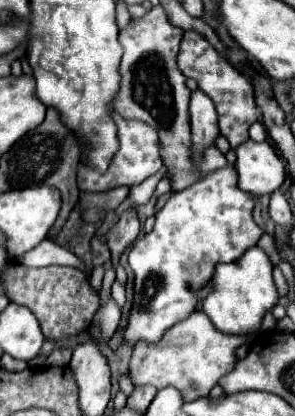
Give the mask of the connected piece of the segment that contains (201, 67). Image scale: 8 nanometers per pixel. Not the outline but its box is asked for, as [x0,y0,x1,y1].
[179,30,257,150]

